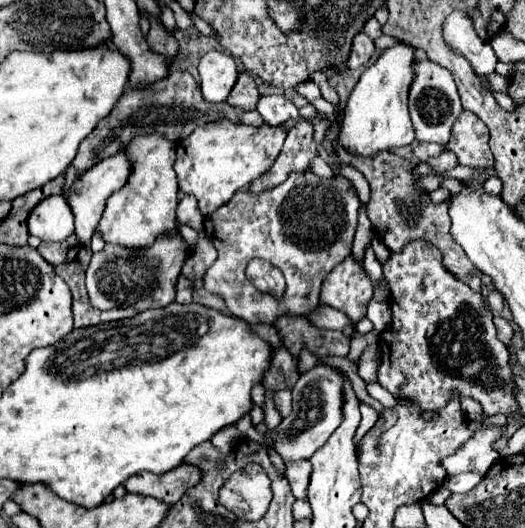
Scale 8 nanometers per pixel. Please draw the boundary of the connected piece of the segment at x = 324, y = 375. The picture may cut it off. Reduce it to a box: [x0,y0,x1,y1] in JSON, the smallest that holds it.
[273,365,341,463]

